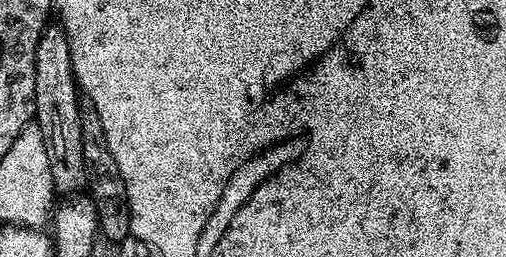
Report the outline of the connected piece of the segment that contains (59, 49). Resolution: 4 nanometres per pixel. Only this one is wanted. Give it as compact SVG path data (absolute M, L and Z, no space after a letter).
M49 24L38 39L38 47L34 55L34 91L36 92L34 121L39 125L46 139L53 186L59 192L61 189L64 195L83 190L88 183L88 168L82 159L82 123L80 122L82 97L78 92L76 73L72 70L70 43L59 24Z

